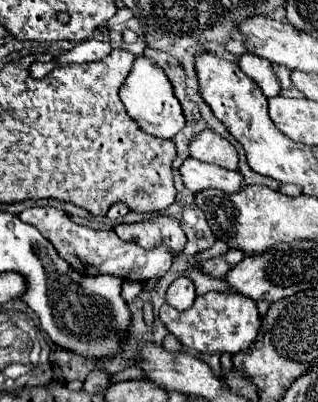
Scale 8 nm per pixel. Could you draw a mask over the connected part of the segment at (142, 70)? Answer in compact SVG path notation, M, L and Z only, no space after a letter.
M143 54L135 56L133 68L121 86L121 102L125 104L129 116L139 124L139 128L143 128L143 132L147 132L151 136L173 138L185 126L183 108L173 94L173 86L169 82L167 74L155 60L147 58Z

